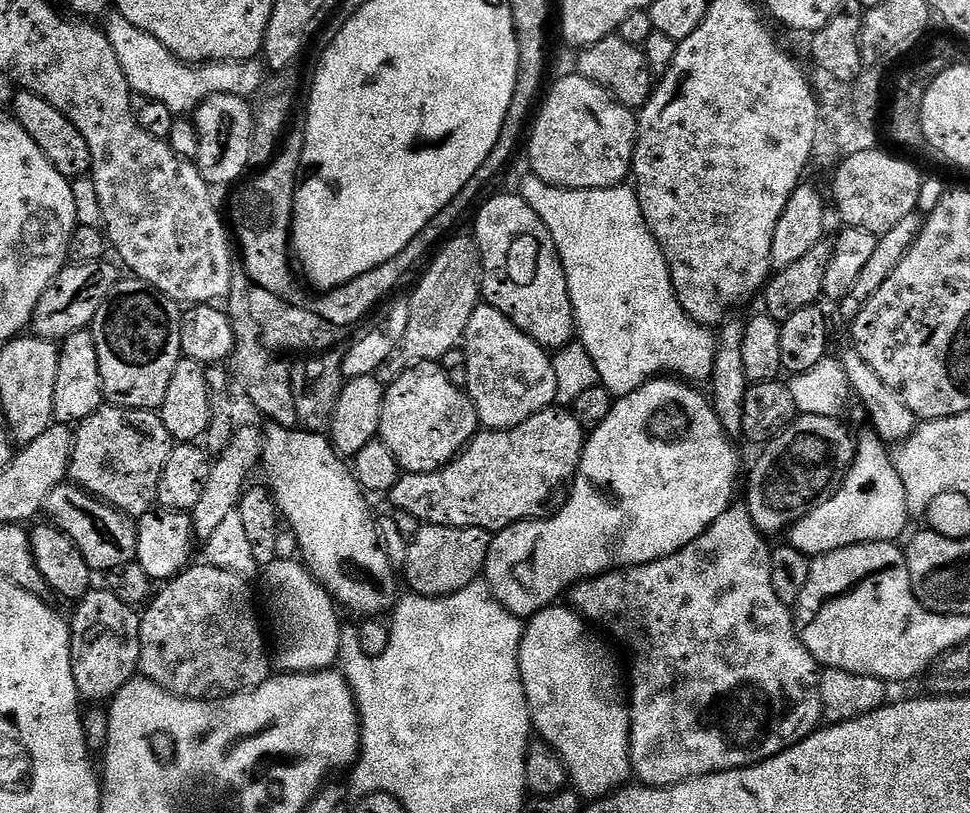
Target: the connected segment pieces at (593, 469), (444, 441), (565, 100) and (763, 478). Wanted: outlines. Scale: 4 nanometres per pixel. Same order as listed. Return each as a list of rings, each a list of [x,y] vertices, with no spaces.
[[[653,378],[642,385],[638,390],[619,397],[613,403],[610,414],[606,414],[606,422],[602,422],[597,428],[591,429],[590,435],[584,441],[584,452],[580,456],[580,470],[568,494],[568,500],[564,507],[546,520],[539,521],[536,532],[536,541],[532,544],[533,521],[519,520],[517,524],[511,524],[509,528],[495,533],[492,545],[488,551],[486,565],[486,583],[492,587],[492,593],[496,601],[506,611],[512,612],[521,618],[531,618],[542,609],[555,605],[560,595],[567,593],[573,584],[579,584],[581,580],[590,580],[602,576],[606,572],[621,568],[635,568],[638,564],[649,564],[655,560],[661,560],[667,556],[673,556],[679,548],[684,548],[690,542],[694,542],[706,531],[712,523],[728,508],[733,507],[732,495],[736,492],[736,479],[740,476],[740,460],[736,457],[736,448],[728,431],[722,426],[718,414],[712,409],[711,399],[703,396],[696,388],[688,384],[679,384],[676,378]]]
[[[439,363],[413,364],[416,365],[406,369],[392,385],[390,383],[387,385],[378,436],[394,454],[394,458],[405,473],[437,472],[468,447],[472,437],[477,435],[481,423],[474,402],[469,398],[467,391],[454,383]]]
[[[579,74],[552,84],[535,113],[536,125],[528,140],[531,171],[556,188],[615,188],[629,179],[636,149],[638,116],[619,104],[602,86]]]
[[[800,414],[775,440],[763,445],[764,453],[748,476],[746,501],[750,518],[762,534],[799,525],[829,495],[833,487],[832,460],[841,466],[852,463],[856,457],[856,440],[838,421],[836,416]]]

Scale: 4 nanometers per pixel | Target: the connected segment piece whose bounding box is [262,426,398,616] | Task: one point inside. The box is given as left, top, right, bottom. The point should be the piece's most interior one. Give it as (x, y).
(340, 540)

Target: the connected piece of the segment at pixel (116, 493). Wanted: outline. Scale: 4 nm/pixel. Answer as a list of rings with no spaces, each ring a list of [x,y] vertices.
[[[105,406],[90,418],[81,420],[75,429],[70,476],[88,495],[112,505],[125,516],[139,518],[157,507],[158,482],[162,482],[162,470],[173,447],[174,441],[166,430],[164,420],[155,411]]]

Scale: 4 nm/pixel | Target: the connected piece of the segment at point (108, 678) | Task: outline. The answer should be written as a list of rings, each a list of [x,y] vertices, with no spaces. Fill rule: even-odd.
[[[97,587],[89,590],[83,600],[75,605],[76,613],[70,616],[72,630],[72,669],[74,680],[81,697],[88,702],[108,702],[116,695],[122,686],[129,684],[140,672],[140,655],[142,642],[140,641],[141,613],[129,604],[123,595],[117,595],[107,587]]]

